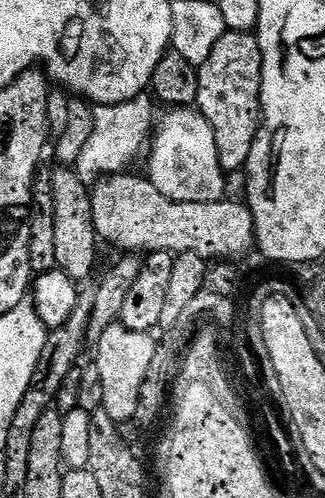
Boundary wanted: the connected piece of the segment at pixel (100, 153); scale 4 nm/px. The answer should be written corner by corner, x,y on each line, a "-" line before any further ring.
142,94
131,98
127,102
118,104
99,104
93,108
93,119
91,121
91,138
87,138
87,146
83,146
83,154
79,154
75,170
86,182
96,182
106,176
121,174
137,155
146,147
151,133
155,128
155,116
153,120
153,104
155,100
152,95

